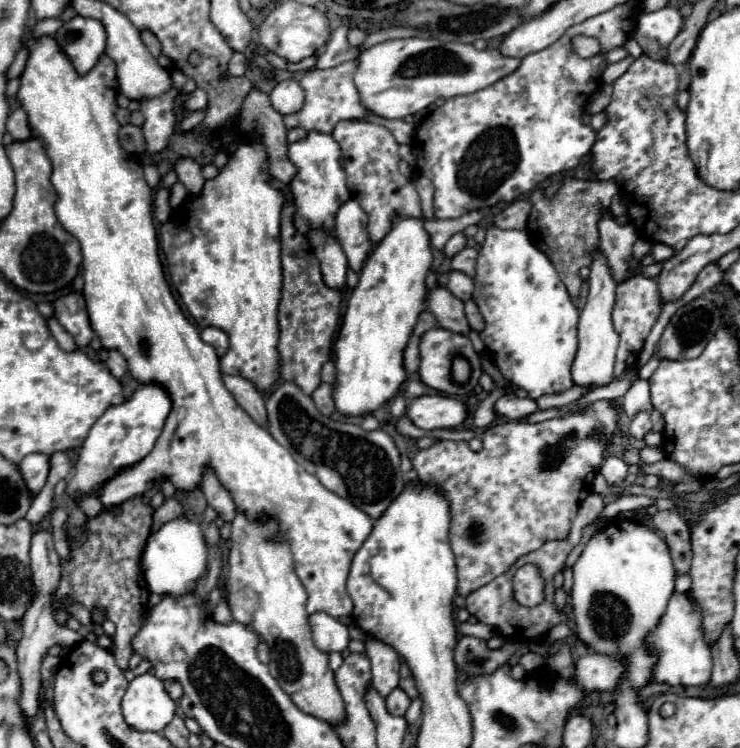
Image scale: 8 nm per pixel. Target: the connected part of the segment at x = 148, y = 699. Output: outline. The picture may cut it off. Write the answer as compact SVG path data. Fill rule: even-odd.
M151 672L137 676L123 696L125 722L137 730L161 732L173 720L175 708L163 680Z

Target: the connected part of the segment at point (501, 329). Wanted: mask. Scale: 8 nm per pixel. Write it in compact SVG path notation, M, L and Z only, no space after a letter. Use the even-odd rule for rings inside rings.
M493 226L487 228L487 238L481 246L477 258L477 274L473 280L473 300L477 302L485 318L485 330L481 332L481 338L501 374L509 382L525 388L531 398L569 390L573 386L569 370L577 354L579 310L573 306L571 296L567 294L565 284L559 280L559 274L555 272L551 260L547 260L547 256L543 256L543 252L539 252L539 248L531 244L529 236L523 230L501 230Z

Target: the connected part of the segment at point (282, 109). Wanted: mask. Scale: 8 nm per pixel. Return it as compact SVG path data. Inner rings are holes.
M289 78L289 80L279 82L271 90L269 98L271 98L271 104L275 104L275 110L279 114L293 114L293 112L299 112L299 108L303 108L305 92L297 80Z

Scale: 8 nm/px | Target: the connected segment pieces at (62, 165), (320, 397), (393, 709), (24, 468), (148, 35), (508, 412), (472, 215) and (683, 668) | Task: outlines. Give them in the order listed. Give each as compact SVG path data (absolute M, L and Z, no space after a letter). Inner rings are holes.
M27 36L23 46L29 50L29 58L23 74L19 76L21 84L17 98L21 102L21 108L29 116L31 136L47 146L45 152L53 164L51 182L59 194L59 200L55 204L57 218L63 228L81 244L81 274L85 280L83 296L91 328L105 348L119 350L123 354L129 364L131 376L139 384L163 384L163 388L171 392L173 402L163 434L157 438L155 448L137 466L127 468L119 472L113 480L109 480L99 490L97 498L105 506L119 506L123 504L123 500L131 500L131 496L141 496L151 488L153 482L171 478L171 460L173 486L177 490L199 488L203 472L211 468L215 476L219 476L223 488L231 492L231 498L235 500L239 512L243 512L249 520L277 520L275 540L285 540L293 552L295 572L309 596L307 612L327 612L333 618L349 616L353 612L353 602L345 590L345 582L355 552L371 534L373 520L365 512L355 508L349 500L343 500L335 492L323 488L317 476L311 476L305 468L301 468L293 460L291 452L287 452L287 448L283 448L265 428L255 424L251 416L247 416L247 412L239 408L239 404L235 404L235 398L231 396L231 392L227 392L223 384L223 372L215 348L201 340L199 330L185 318L179 304L175 302L159 258L157 230L153 224L153 192L143 178L143 168L139 160L135 162L135 158L127 154L119 144L121 126L115 118L119 84L115 80L115 62L103 54L85 76L79 76L71 60L65 56L59 44L55 44L53 36ZM175 428L179 430L177 448L173 448L171 456L171 438L175 434Z
M321 384L313 394L311 394L315 406L319 408L319 412L323 412L325 416L331 416L335 412L335 402L333 402L333 386L331 384Z
M395 688L387 698L385 698L385 706L387 706L387 710L391 712L391 714L395 714L395 716L403 716L405 714L405 710L409 708L409 696L401 690L401 688Z
M29 454L21 460L19 470L25 478L27 488L33 494L39 494L39 490L45 486L47 476L49 476L49 456L47 454Z
M141 30L141 40L143 40L143 44L147 46L147 50L149 50L155 58L161 54L161 44L159 44L159 40L155 38L153 32L149 32L149 30Z
M505 394L497 400L495 404L495 412L499 412L501 416L509 418L509 420L523 420L525 416L537 412L537 402L531 398L519 398L515 394Z
M473 210L473 212L467 212L465 216L461 218L455 218L455 220L427 220L425 222L425 228L431 236L431 244L433 248L437 250L443 250L443 246L447 244L447 240L457 234L457 232L463 232L467 226L471 224L479 224L483 220L481 212Z
M673 594L665 616L657 630L647 638L647 646L659 656L653 668L653 682L667 682L671 686L705 686L711 678L711 650L703 640L701 612L687 594Z

